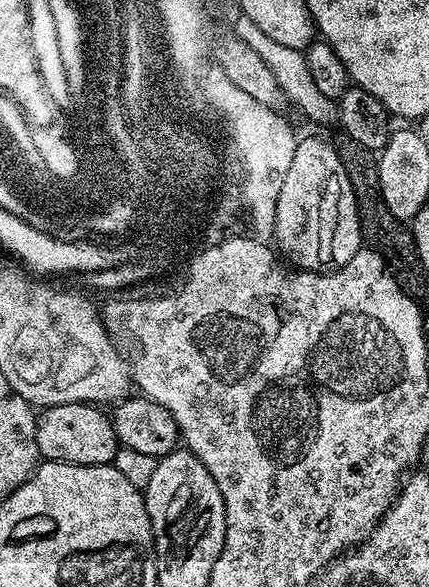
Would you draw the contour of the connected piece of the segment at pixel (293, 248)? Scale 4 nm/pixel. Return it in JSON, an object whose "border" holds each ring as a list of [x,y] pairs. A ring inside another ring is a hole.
{"border":[[[308,136],[305,140],[304,137],[297,139],[290,170],[286,170],[286,178],[282,178],[282,188],[278,190],[272,234],[279,255],[289,256],[293,260],[291,263],[300,270],[341,268],[343,264],[350,262],[356,252],[361,251],[360,219],[354,190],[350,186],[350,178],[346,178],[340,152],[332,149],[326,141],[319,140],[316,136]]]}

